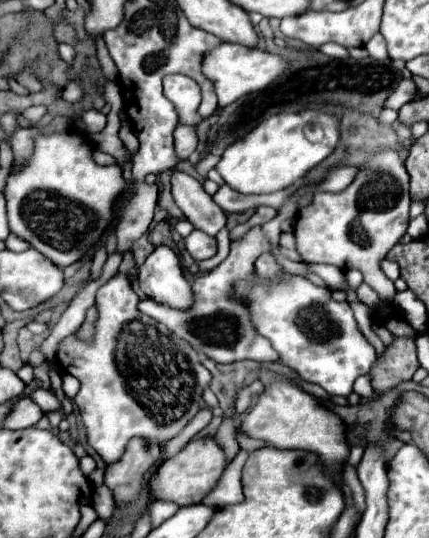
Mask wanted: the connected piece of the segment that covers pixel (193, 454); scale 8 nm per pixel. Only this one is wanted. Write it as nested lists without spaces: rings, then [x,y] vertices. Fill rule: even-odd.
[[[198,437],[190,441],[178,455],[168,459],[164,465],[160,465],[158,473],[152,477],[152,489],[158,499],[184,505],[200,503],[220,481],[228,461],[224,455],[224,449],[216,441],[216,437]]]

